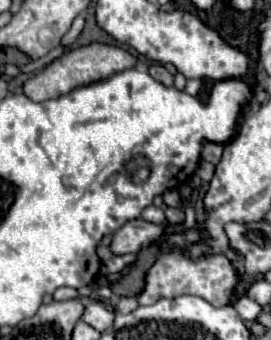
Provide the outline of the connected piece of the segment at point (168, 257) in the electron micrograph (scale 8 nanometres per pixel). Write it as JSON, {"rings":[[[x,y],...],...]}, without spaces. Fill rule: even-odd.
{"rings":[[[178,250],[170,254],[160,254],[152,268],[146,274],[146,284],[142,292],[136,296],[138,304],[154,304],[160,298],[176,298],[180,294],[194,294],[210,302],[212,306],[228,306],[230,298],[234,296],[236,284],[240,282],[238,270],[226,256],[206,256],[200,260],[190,260]]]}

